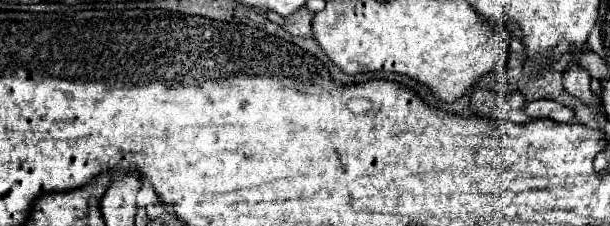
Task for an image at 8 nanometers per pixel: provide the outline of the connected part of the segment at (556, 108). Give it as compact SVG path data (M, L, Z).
M537 100L537 102L527 104L523 110L529 118L549 118L549 120L563 122L563 124L569 124L575 118L575 112L571 108L567 108L555 100Z

